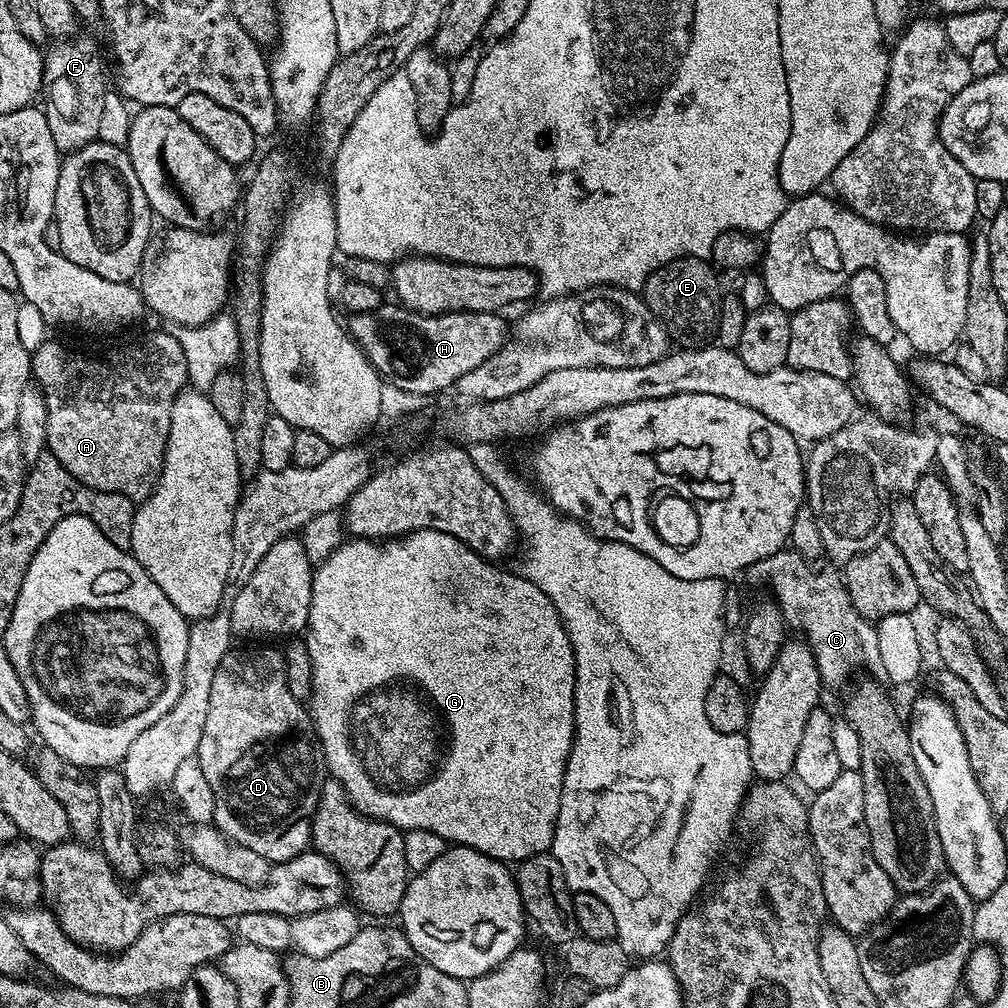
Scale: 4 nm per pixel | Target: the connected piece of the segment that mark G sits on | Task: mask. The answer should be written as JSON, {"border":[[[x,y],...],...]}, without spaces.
{"border":[[[417,528],[415,532],[405,532],[395,539],[385,539],[377,542],[375,539],[348,538],[343,541],[324,561],[315,565],[312,573],[312,593],[310,594],[309,618],[306,627],[306,643],[310,662],[312,663],[312,694],[306,707],[309,716],[312,717],[312,731],[320,743],[327,771],[331,779],[338,780],[346,790],[349,804],[353,804],[362,815],[372,820],[381,820],[387,824],[393,824],[395,828],[404,832],[410,830],[434,830],[445,842],[451,842],[456,846],[473,848],[482,854],[486,854],[495,860],[505,862],[519,862],[531,856],[543,856],[551,849],[556,819],[560,809],[562,798],[562,786],[564,785],[564,767],[568,765],[568,755],[572,753],[572,737],[576,730],[576,707],[574,706],[574,682],[576,681],[576,663],[574,662],[574,650],[570,646],[570,638],[564,629],[562,618],[558,610],[554,610],[554,602],[546,598],[534,582],[530,582],[522,574],[516,576],[499,568],[499,563],[485,558],[479,551],[476,552],[468,544],[459,540],[459,535],[443,532],[437,528]]]}

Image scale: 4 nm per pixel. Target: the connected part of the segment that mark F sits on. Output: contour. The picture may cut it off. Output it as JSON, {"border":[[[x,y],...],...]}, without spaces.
{"border":[[[78,34],[53,45],[44,58],[42,106],[56,148],[67,154],[97,139],[108,85],[102,56],[94,39]]]}

